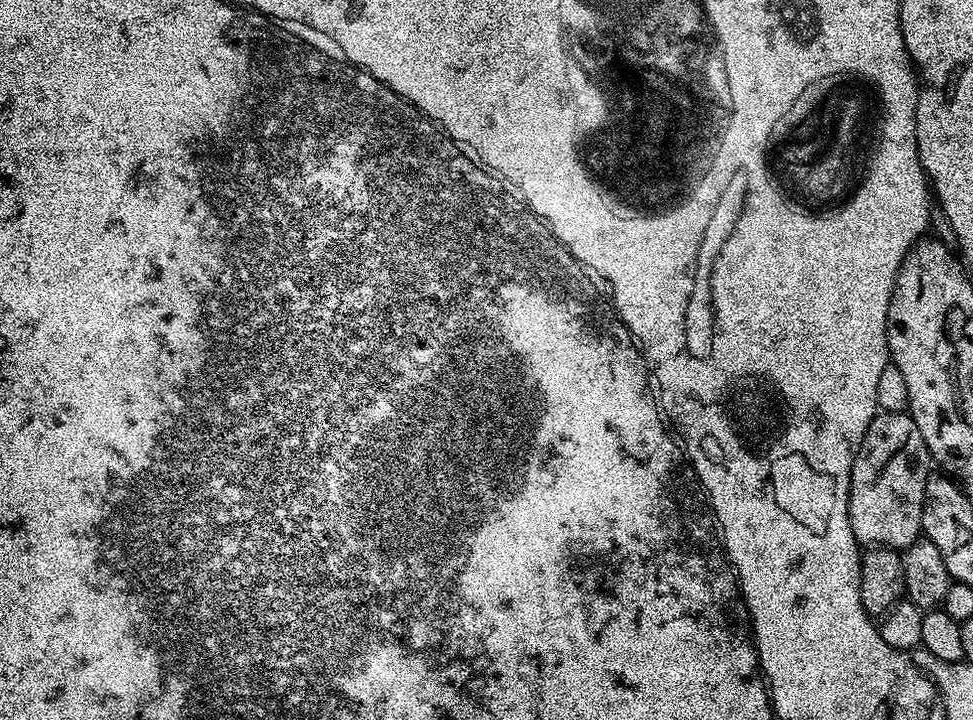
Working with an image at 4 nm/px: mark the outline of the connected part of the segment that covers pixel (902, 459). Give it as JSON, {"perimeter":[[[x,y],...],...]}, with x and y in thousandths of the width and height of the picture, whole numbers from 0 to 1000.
{"perimeter":[[[904,572],[897,581],[880,626],[872,682],[872,718],[881,751],[888,758],[936,761],[948,739],[952,669],[959,656],[960,640],[937,576]]]}

